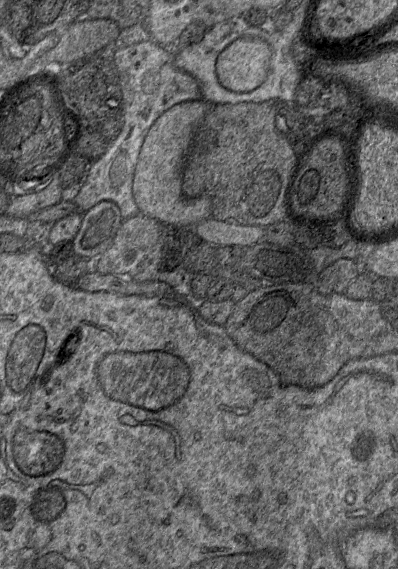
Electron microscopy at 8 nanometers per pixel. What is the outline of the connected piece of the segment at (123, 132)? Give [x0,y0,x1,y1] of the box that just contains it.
[49,39,203,243]

